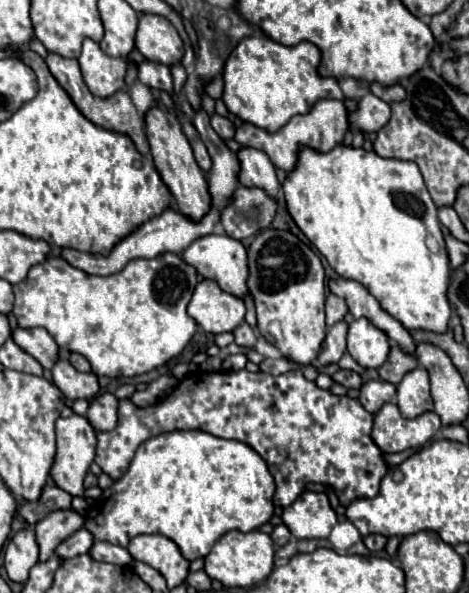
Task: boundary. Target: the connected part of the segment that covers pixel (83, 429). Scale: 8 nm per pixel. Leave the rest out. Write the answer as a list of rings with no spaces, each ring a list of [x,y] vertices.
[[[71,415],[67,419],[63,419],[63,417],[57,419],[55,433],[57,433],[57,455],[55,455],[55,465],[51,469],[51,477],[57,483],[57,487],[67,491],[69,495],[85,497],[83,479],[95,457],[95,445],[97,445],[95,429],[83,415]]]

